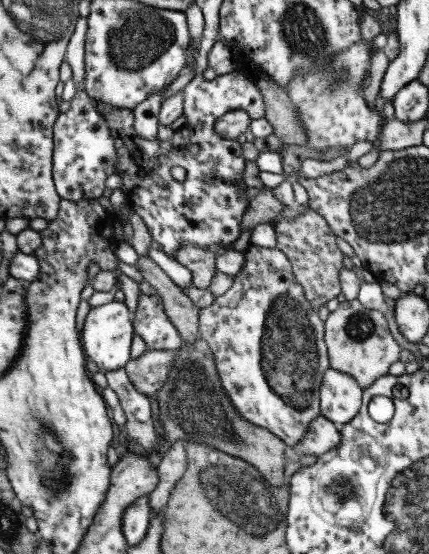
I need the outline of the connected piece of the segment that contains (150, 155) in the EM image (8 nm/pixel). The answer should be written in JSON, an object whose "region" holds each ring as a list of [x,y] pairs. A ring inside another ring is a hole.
{"region":[[[233,70],[227,74],[216,76],[212,80],[201,78],[201,74],[193,77],[182,89],[184,123],[173,131],[173,136],[169,140],[165,141],[139,138],[133,130],[132,109],[110,107],[103,101],[95,101],[95,105],[112,132],[116,154],[114,174],[119,176],[120,190],[125,196],[125,202],[128,208],[132,208],[145,224],[154,246],[169,257],[182,246],[182,242],[199,248],[210,248],[214,252],[222,252],[224,246],[232,244],[239,238],[240,220],[250,201],[244,195],[246,186],[241,175],[244,158],[239,142],[236,139],[223,140],[223,138],[219,138],[213,132],[213,127],[216,118],[235,109],[247,112],[249,119],[264,117],[263,99],[258,88],[247,76]],[[173,166],[181,166],[185,169],[182,182],[171,177]]]}

